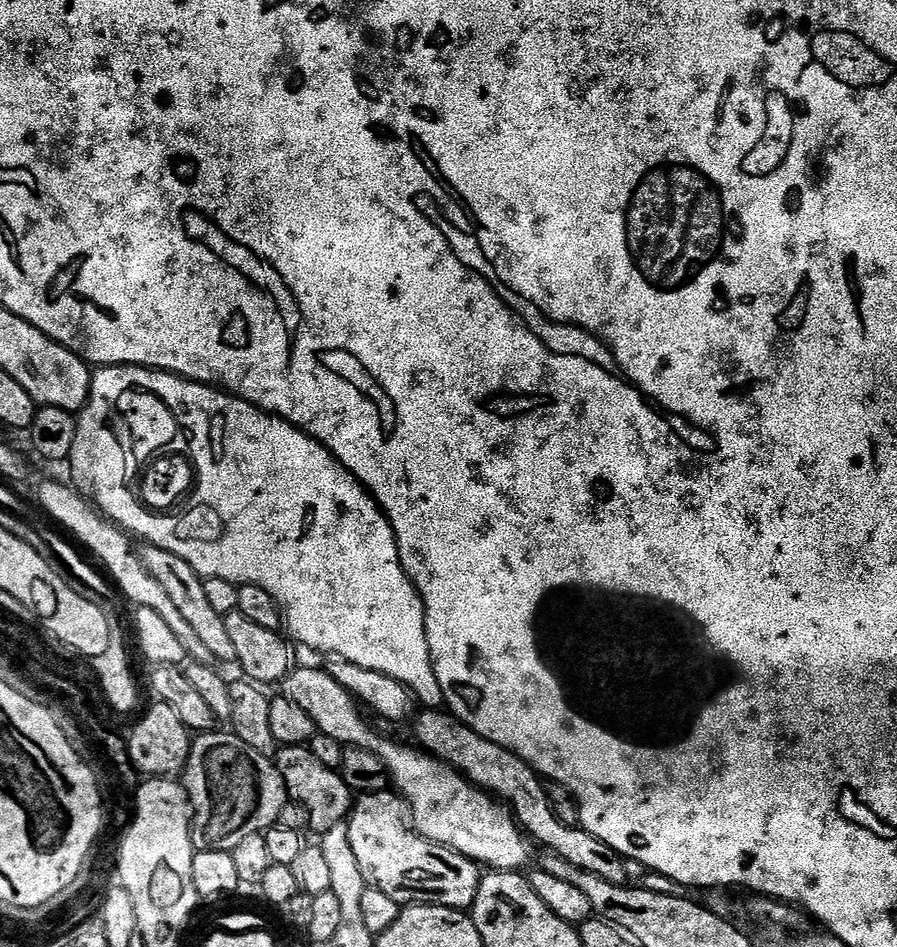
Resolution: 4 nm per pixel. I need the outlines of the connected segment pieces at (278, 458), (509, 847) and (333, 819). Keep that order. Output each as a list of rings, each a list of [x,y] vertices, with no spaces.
[[[129,364],[100,366],[92,372],[88,401],[78,413],[78,434],[74,438],[71,464],[73,470],[92,487],[91,499],[95,507],[125,533],[133,537],[141,536],[141,541],[155,548],[178,554],[178,558],[185,560],[202,578],[226,578],[226,582],[239,585],[262,586],[266,594],[278,602],[283,623],[292,631],[298,643],[316,652],[329,652],[329,657],[349,660],[360,668],[374,670],[397,680],[419,703],[420,700],[424,703],[425,709],[436,710],[444,704],[442,686],[438,686],[438,678],[432,673],[424,604],[402,566],[394,530],[381,512],[379,504],[368,495],[367,488],[357,482],[334,459],[332,453],[311,436],[285,420],[254,407],[242,397],[233,396],[231,392],[210,384],[199,384],[197,380],[186,380],[172,372],[158,372],[155,368],[135,368]]]
[[[293,667],[282,681],[282,692],[288,699],[298,702],[306,714],[310,714],[323,735],[348,748],[365,748],[384,763],[395,791],[403,797],[407,807],[408,804],[412,807],[411,823],[424,839],[444,848],[453,848],[488,870],[514,872],[523,869],[523,864],[528,860],[529,841],[515,819],[489,793],[465,780],[444,761],[415,747],[407,748],[404,744],[383,740],[360,717],[361,709],[357,701],[342,686],[338,686],[338,682],[334,682],[332,675],[323,667]]]
[[[299,744],[281,747],[274,757],[274,763],[284,773],[284,785],[288,788],[289,797],[304,807],[308,824],[317,834],[328,832],[334,826],[347,821],[352,811],[354,794],[337,769],[322,766],[322,762],[314,758],[311,747]]]

